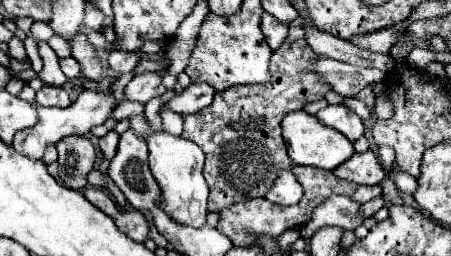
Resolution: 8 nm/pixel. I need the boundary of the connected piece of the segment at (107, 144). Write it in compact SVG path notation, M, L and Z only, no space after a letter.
M109 131L105 137L99 139L99 147L101 147L105 159L113 159L115 157L117 145L119 145L119 135L115 131Z

